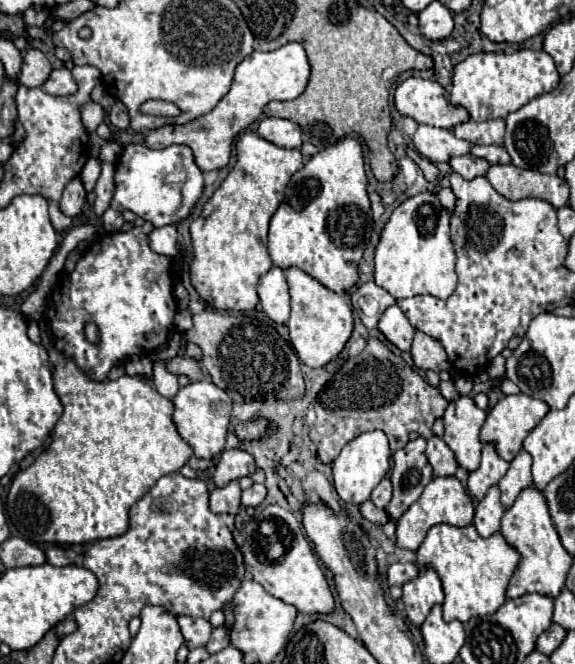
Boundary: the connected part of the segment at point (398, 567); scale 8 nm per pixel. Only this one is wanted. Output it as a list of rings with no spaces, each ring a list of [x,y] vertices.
[[[392,563],[388,567],[388,583],[390,587],[402,587],[406,581],[418,577],[418,567],[414,563]]]

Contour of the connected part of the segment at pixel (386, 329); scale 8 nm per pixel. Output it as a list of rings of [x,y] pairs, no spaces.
[[[392,305],[384,311],[384,315],[378,321],[378,329],[384,333],[384,337],[394,343],[400,351],[410,351],[410,343],[414,337],[414,327],[406,319],[406,315],[400,311],[398,305]]]

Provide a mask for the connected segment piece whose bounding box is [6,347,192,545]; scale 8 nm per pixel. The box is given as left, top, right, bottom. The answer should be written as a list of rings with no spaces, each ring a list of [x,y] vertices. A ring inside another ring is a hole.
[[[56,347],[48,349],[48,361],[54,367],[54,389],[60,395],[60,401],[64,405],[64,413],[58,419],[56,427],[54,427],[54,437],[52,443],[48,445],[46,451],[42,451],[34,463],[20,471],[10,485],[10,503],[6,499],[6,511],[10,511],[10,521],[12,525],[22,533],[22,537],[26,537],[28,541],[34,543],[62,543],[62,545],[74,545],[74,543],[90,543],[96,539],[108,539],[108,537],[118,537],[122,533],[126,533],[128,529],[128,509],[134,501],[138,501],[160,477],[178,471],[182,465],[186,465],[186,461],[192,457],[192,449],[190,445],[180,437],[180,433],[176,431],[176,425],[172,421],[172,413],[174,413],[174,405],[170,399],[158,395],[158,391],[154,389],[152,381],[144,375],[122,375],[114,381],[92,381],[68,355],[60,353]]]

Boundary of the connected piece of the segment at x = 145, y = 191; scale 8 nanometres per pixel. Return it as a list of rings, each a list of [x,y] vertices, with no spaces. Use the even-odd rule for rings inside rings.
[[[126,145],[122,155],[116,161],[116,175],[114,175],[114,199],[110,203],[112,209],[122,211],[132,211],[138,217],[142,217],[144,221],[150,221],[154,227],[164,227],[172,223],[172,215],[180,209],[180,221],[186,219],[190,215],[190,209],[194,207],[194,203],[200,199],[202,189],[204,189],[204,181],[202,181],[202,171],[198,169],[194,155],[190,153],[190,147],[186,145],[170,145],[162,151],[150,149],[146,145]],[[184,165],[188,171],[188,179],[184,183],[184,187],[180,189],[180,185],[168,183],[168,177],[174,175],[176,167]]]

